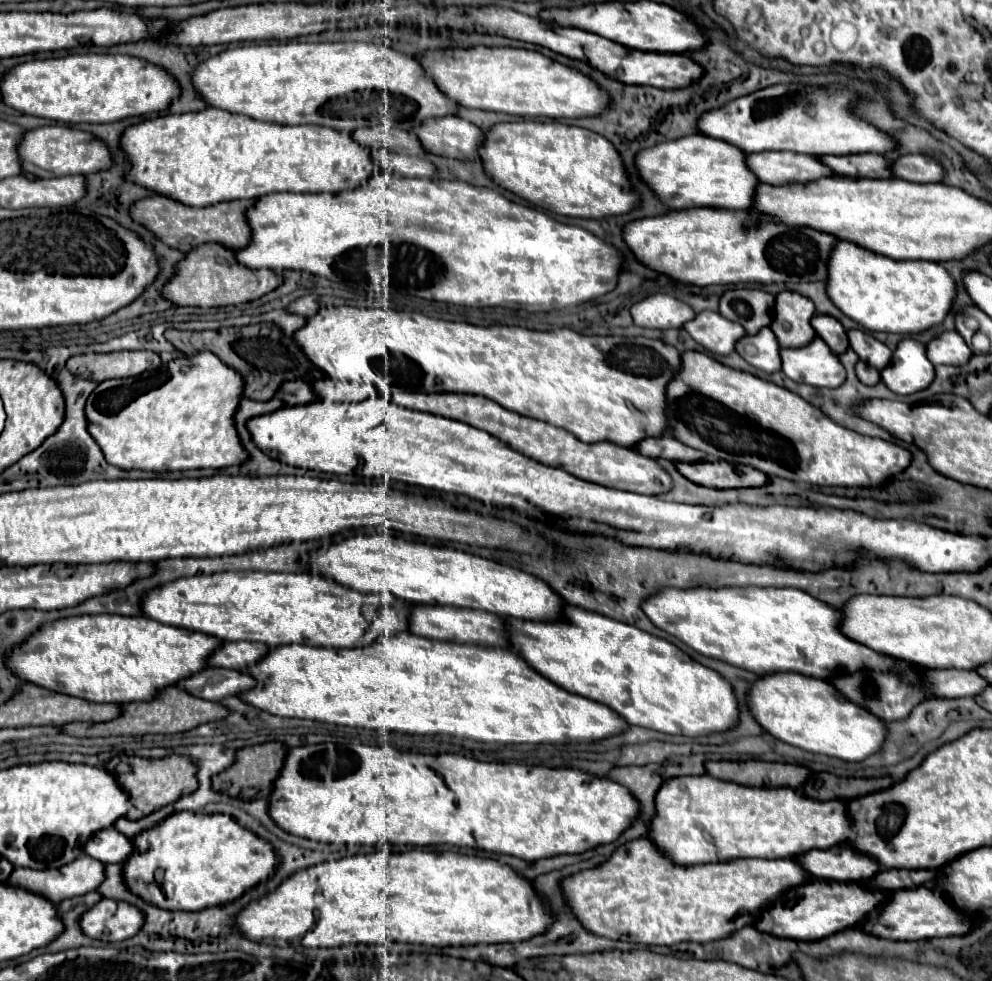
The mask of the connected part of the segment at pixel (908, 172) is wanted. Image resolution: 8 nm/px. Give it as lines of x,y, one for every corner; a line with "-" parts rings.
902,155
894,161
892,171
898,179
914,183
938,183
946,177
946,169
930,155

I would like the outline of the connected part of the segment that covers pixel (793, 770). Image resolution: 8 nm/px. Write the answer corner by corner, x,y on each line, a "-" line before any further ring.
708,761
706,773
722,779
732,781
738,785
748,787
764,787
764,789
776,789
776,787
800,787
806,777
808,769
800,765
790,763
766,763
766,761

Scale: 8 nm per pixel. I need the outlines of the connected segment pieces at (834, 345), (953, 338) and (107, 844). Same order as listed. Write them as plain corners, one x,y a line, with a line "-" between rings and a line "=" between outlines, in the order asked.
814,315
812,317
812,327
816,329
818,337
826,341
826,345
836,353
842,355
848,349
848,337
846,329
830,315
=
944,331
940,337
926,345
932,365
964,365
972,357
972,349
966,345
958,331
=
108,827
86,841
84,853
102,863
124,863
132,853
132,839

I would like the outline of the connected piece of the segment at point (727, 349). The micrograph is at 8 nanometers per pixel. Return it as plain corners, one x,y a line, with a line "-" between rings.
716,311
698,313
692,321
688,321
688,325
684,325
684,329
692,335
696,343
700,343
714,355
730,355
736,341
746,335
740,323
728,321

